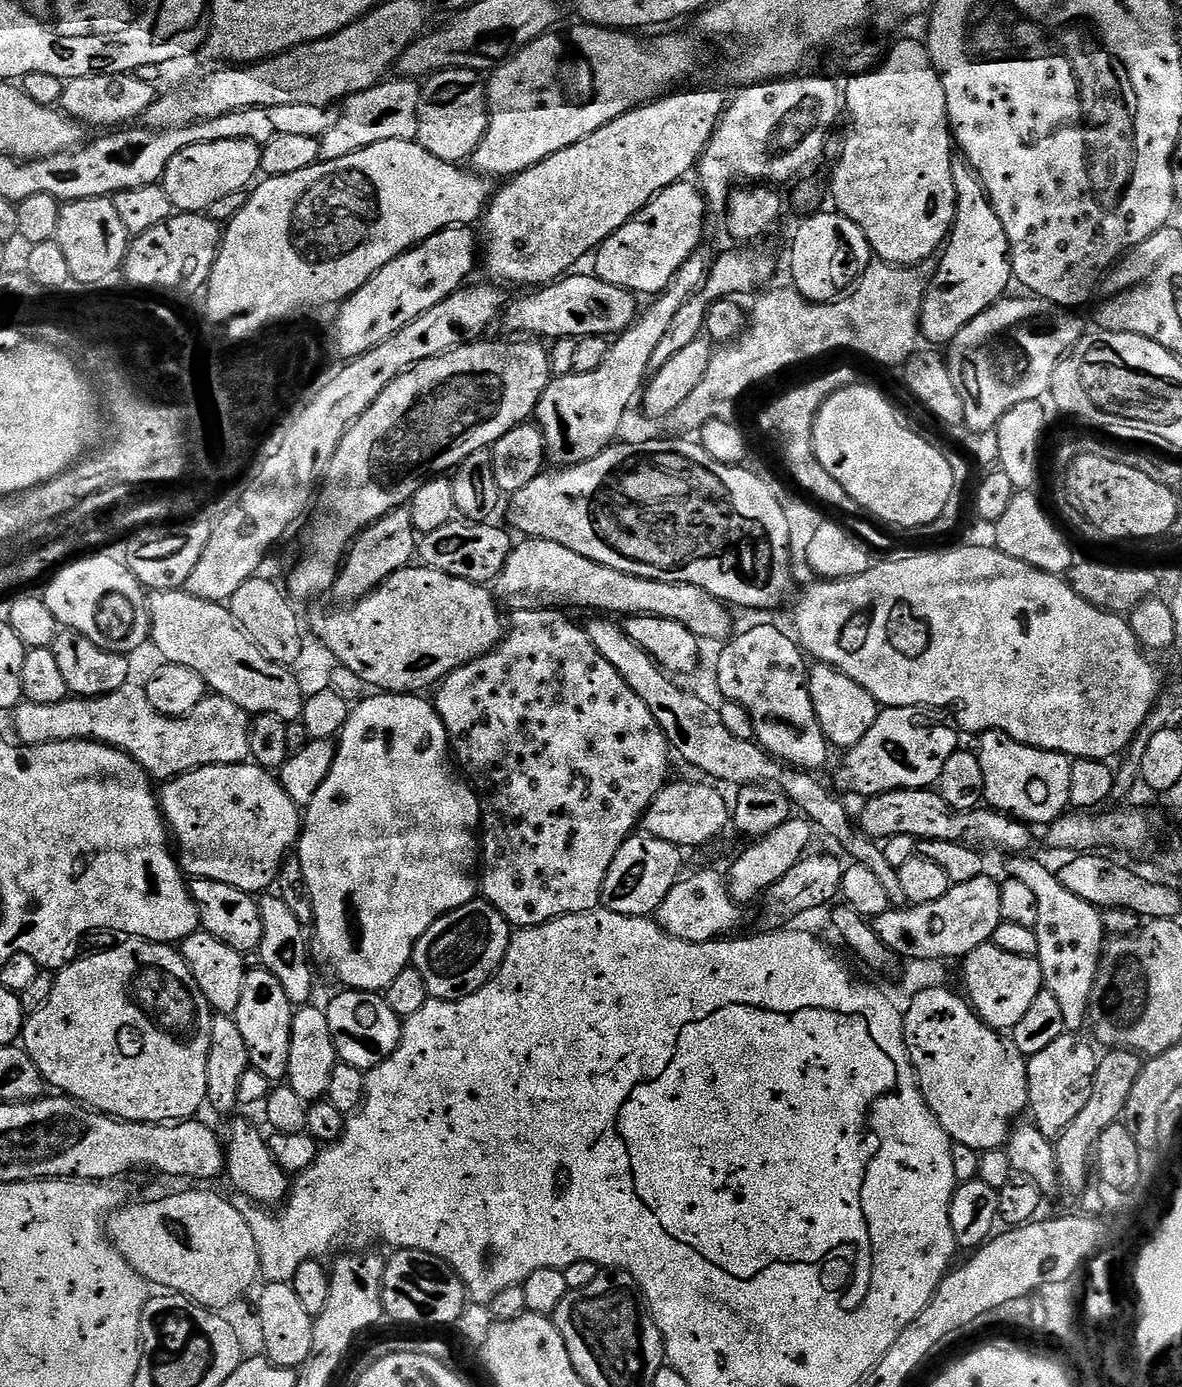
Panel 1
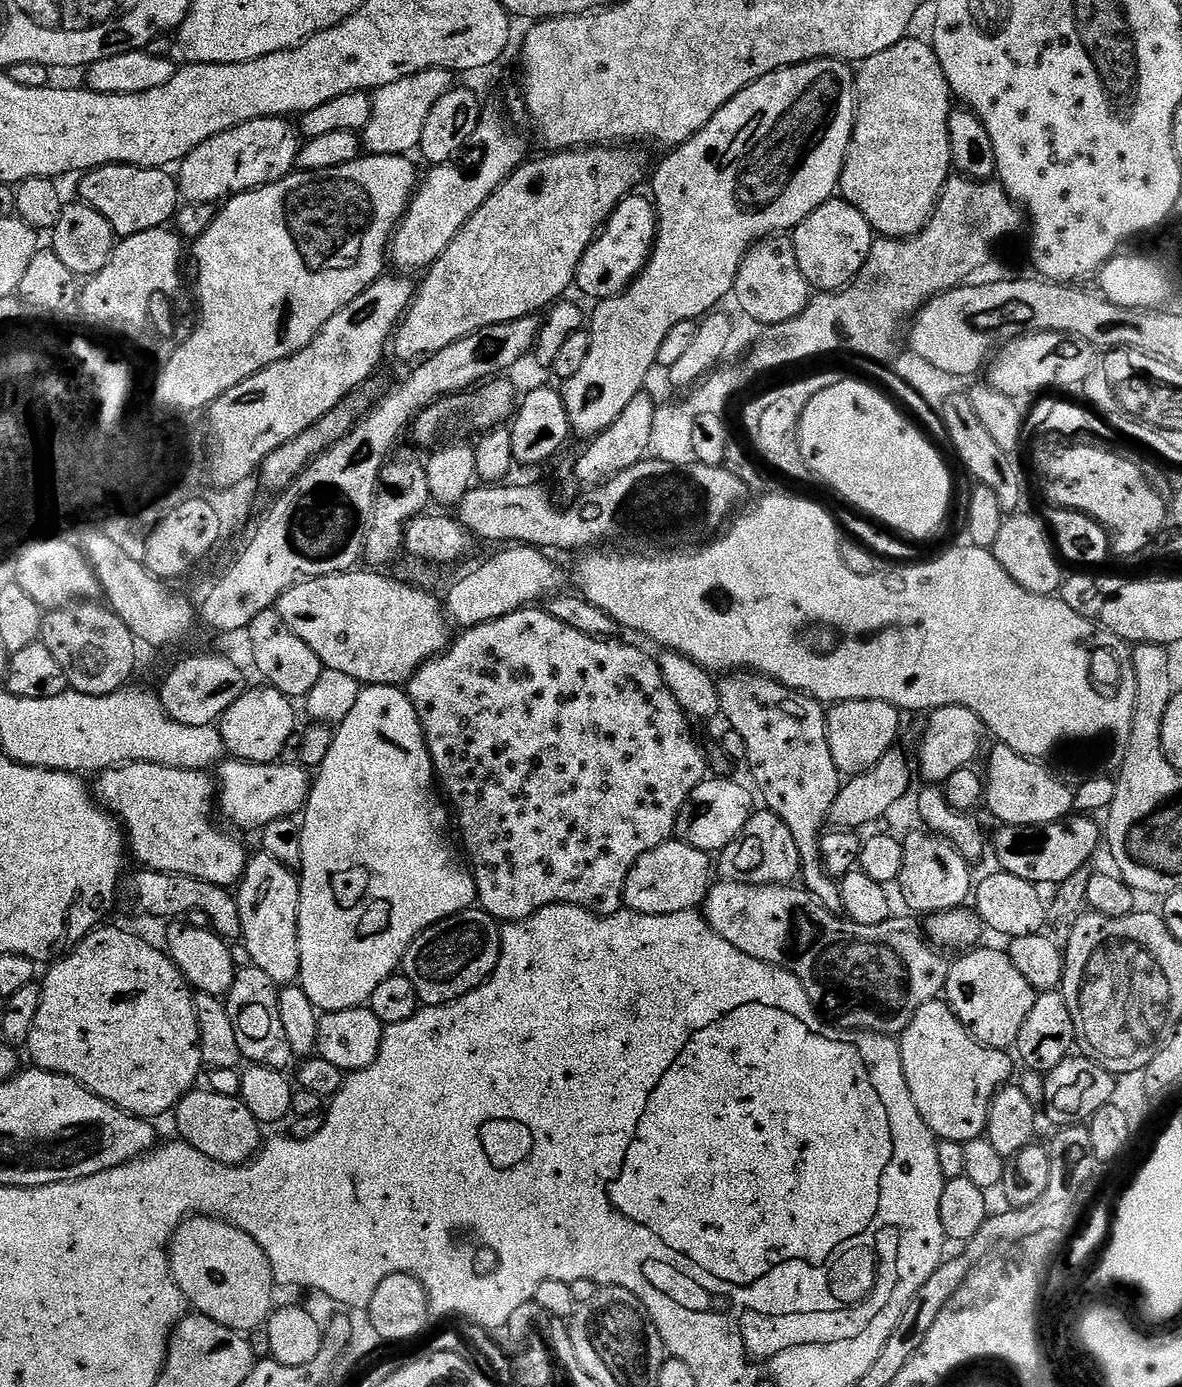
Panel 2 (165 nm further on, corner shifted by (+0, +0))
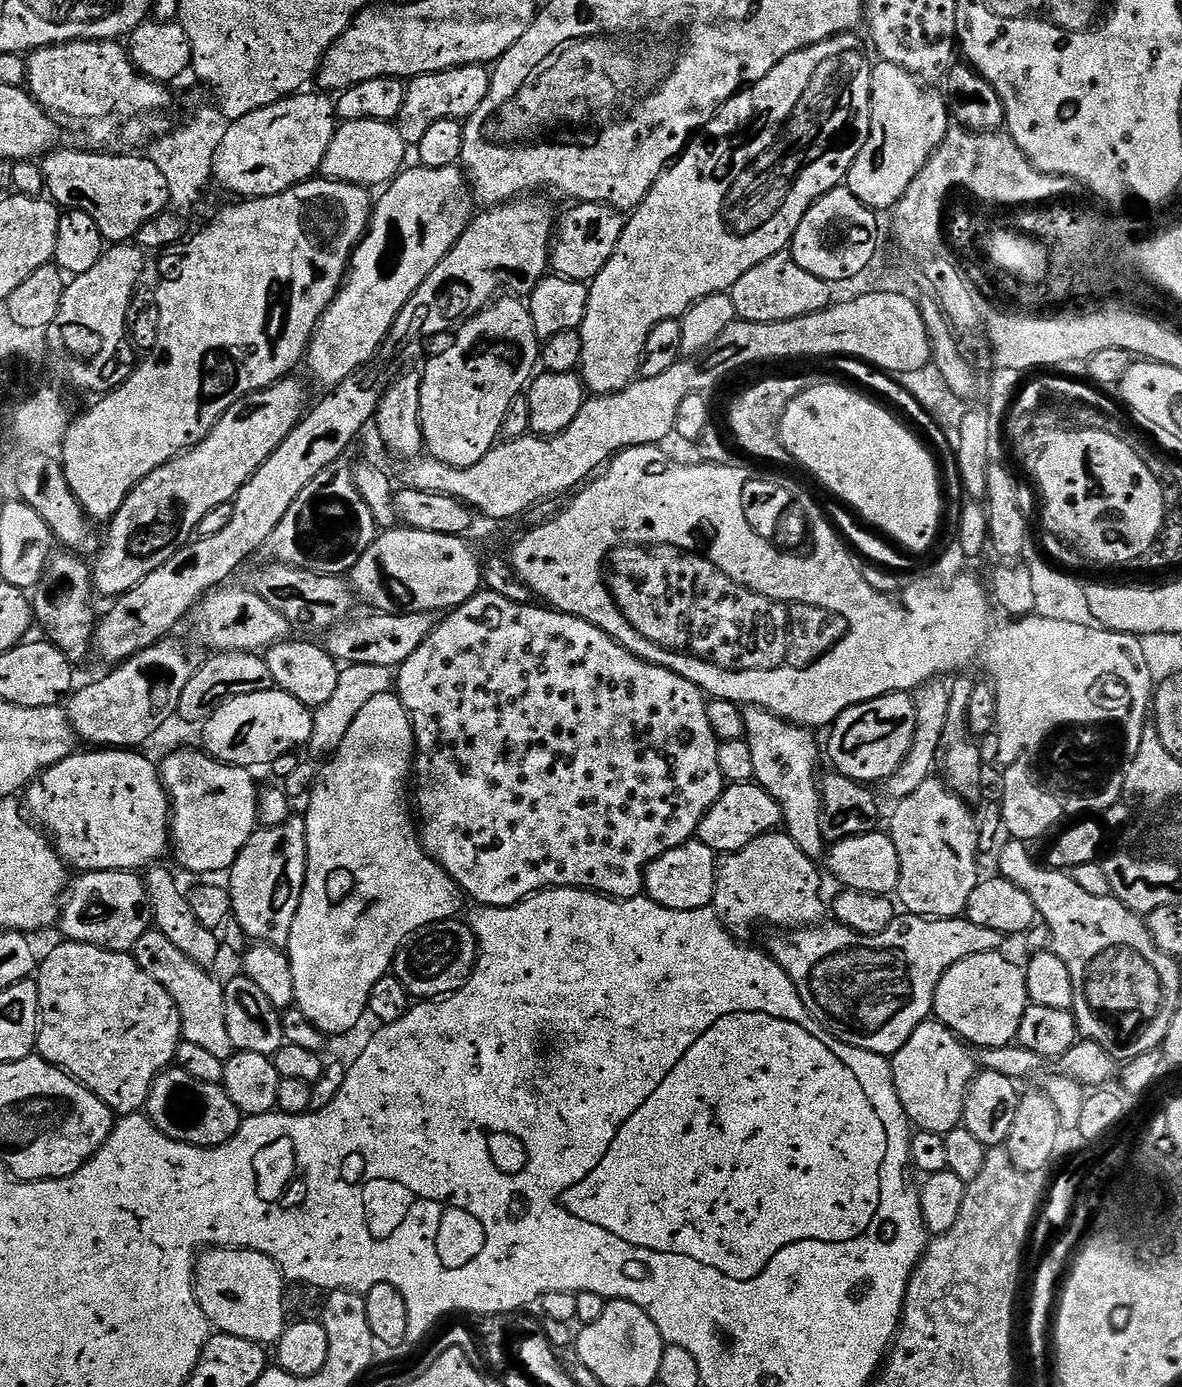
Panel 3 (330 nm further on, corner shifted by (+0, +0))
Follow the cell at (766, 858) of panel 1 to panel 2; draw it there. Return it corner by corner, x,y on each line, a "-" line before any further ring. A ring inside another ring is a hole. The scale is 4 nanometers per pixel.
894,746
873,768
855,773
841,783
838,798
834,798
834,806
828,815
829,821
840,830
864,830
867,824
882,819
907,794
912,772
914,776
913,761
912,764
908,761
900,746

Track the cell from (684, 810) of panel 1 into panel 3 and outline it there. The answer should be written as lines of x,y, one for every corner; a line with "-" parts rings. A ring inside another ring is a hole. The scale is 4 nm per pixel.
728,784
718,802
714,802
714,806
702,818
698,839
717,854
737,852
742,850
742,846
754,842
754,838
777,831
783,819
780,803
759,784

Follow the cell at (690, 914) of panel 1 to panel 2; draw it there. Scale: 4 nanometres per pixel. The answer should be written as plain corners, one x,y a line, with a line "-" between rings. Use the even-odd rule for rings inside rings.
721,879
719,882
713,883
712,887
709,888
708,896
702,905
702,915
718,935
726,938
726,942
730,942
730,946
742,950
742,954
750,954
750,958
758,958
762,962
775,964
792,972
802,982
806,994
821,1013
827,1014
829,1012
832,1016
840,1015
845,1020
841,1020
845,1025
855,1026
860,1030
871,1030
885,1034
903,1032
910,1022
910,1018
914,1018
914,1014
918,1014
918,1006
924,1006
926,1002
937,999
943,993
945,982
948,981
949,961
944,961
938,954
940,952
926,939
925,929
922,927
920,920
919,922
911,920
911,918
916,919
911,915
908,915
908,917
896,914
893,915
892,919
882,922
878,926
862,926
861,924
856,924
853,920
845,918
843,915
826,910
826,906
818,903
808,893
808,889
803,886
793,886
792,884
747,884
746,882

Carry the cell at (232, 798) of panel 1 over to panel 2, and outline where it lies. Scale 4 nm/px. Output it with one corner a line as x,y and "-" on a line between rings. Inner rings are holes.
121,764
119,768
108,768
105,772
99,773
97,784
94,784
94,792
98,797
99,803
107,808
117,820
120,821
125,833
126,844
130,849
130,856
137,860
137,865
143,866
145,869
154,872
169,872
170,874
182,874
190,878
198,878
202,882
210,882
217,884
226,889
231,889
233,886
239,885
241,878
244,876
244,871
250,859
250,852
244,849
244,844
240,840
235,840
231,836
231,831
223,832
218,825
212,821
212,812
214,816
214,801
218,796
218,784
215,779
208,777
207,771
201,770
195,772
194,770
186,770
185,768
167,768
161,764

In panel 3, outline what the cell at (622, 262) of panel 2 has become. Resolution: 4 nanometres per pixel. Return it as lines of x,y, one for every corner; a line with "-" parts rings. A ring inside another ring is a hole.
583,202
577,203
575,206
572,206
572,209
569,210
568,213
565,214
564,217
559,217
558,223
554,228
554,239
550,244
550,268
553,273
557,276
565,276
567,280
578,280
581,282
590,282
594,279
596,275
600,273
602,270
602,266
606,266
606,262
610,262
610,258
614,254
614,250
618,246
618,242
622,238
622,234
624,233
624,226
626,220
623,215
617,209
611,208
609,204
585,204

